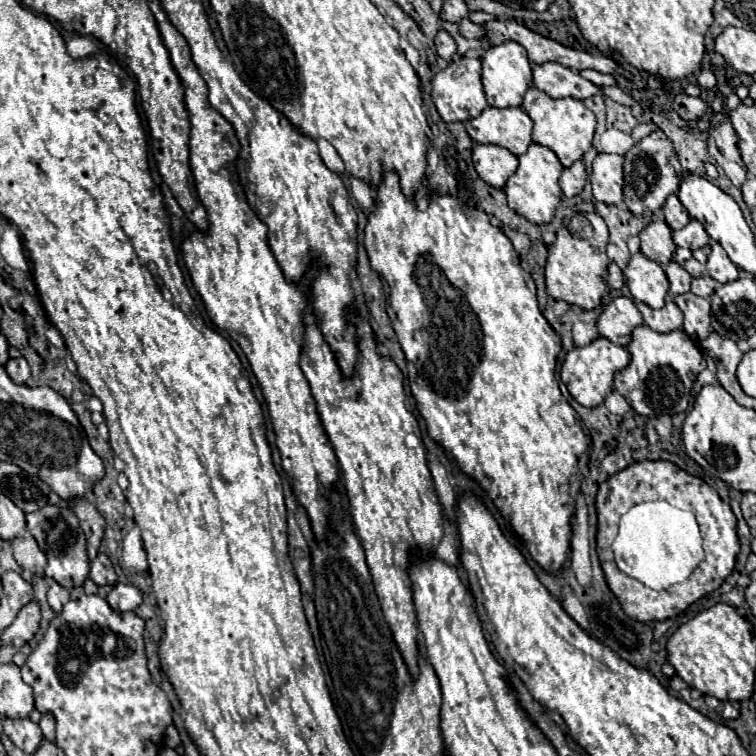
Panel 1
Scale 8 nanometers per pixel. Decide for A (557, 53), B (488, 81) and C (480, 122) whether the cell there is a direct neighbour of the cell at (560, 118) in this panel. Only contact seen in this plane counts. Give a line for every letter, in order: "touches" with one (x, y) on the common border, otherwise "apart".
A: apart
B: touches (524, 94)
C: touches (531, 120)

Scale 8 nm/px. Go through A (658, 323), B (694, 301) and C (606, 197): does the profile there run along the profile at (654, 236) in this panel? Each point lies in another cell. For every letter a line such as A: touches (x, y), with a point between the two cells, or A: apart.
A: apart
B: apart
C: apart

